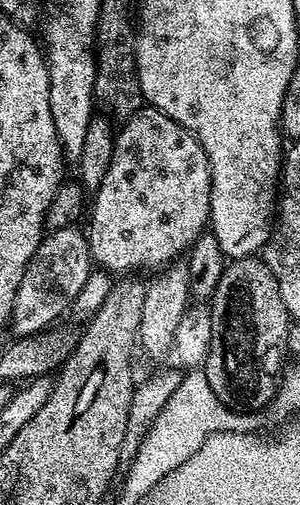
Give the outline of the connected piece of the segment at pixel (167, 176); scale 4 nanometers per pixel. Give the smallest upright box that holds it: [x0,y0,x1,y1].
[88,108,210,276]

